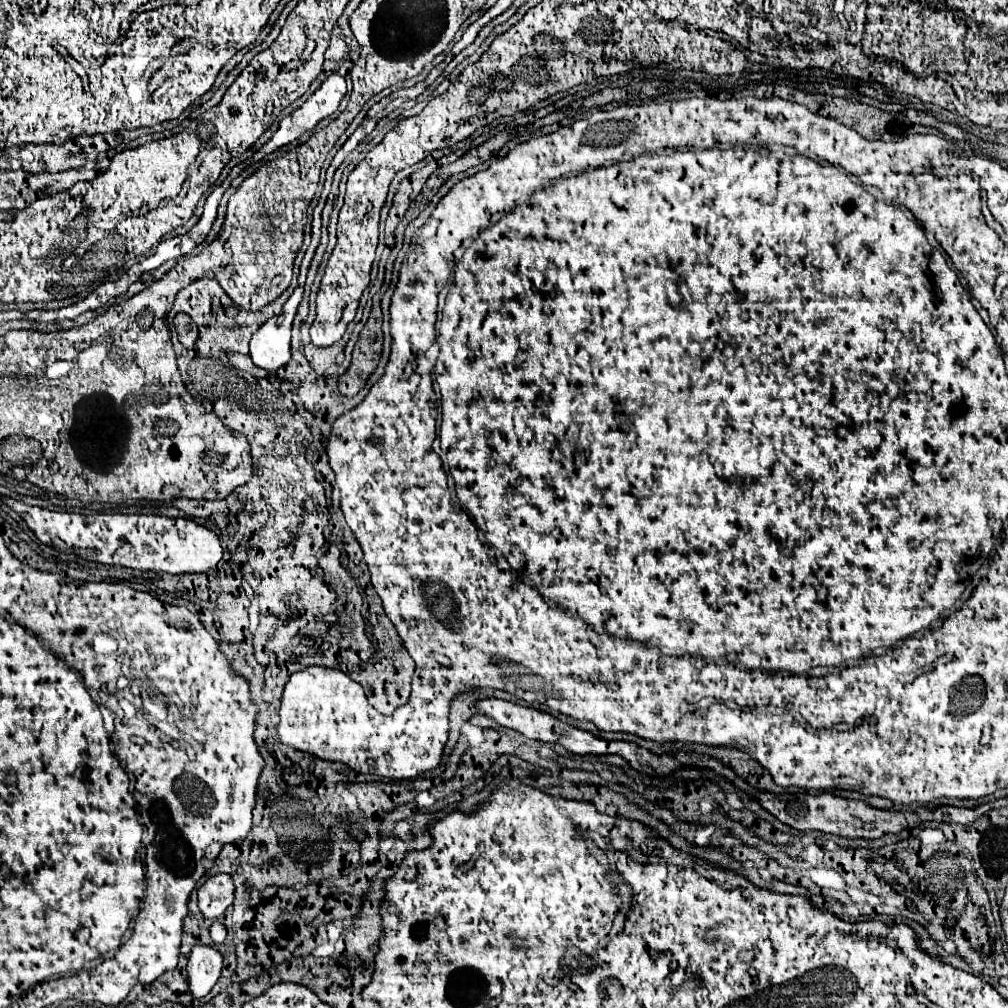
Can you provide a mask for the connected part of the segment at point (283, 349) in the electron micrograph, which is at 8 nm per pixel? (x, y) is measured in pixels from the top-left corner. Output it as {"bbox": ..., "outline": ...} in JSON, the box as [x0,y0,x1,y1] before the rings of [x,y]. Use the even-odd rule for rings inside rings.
{"bbox":[249,260,311,373],"outline":[[[302,260],[298,276],[299,284],[291,293],[291,297],[287,299],[287,303],[283,305],[283,311],[277,317],[271,317],[267,323],[263,323],[263,327],[257,329],[253,339],[251,339],[251,347],[249,347],[251,361],[269,373],[277,371],[279,367],[283,367],[291,359],[291,347],[289,347],[291,323],[293,323],[295,311],[297,311],[303,297],[310,263],[311,261],[307,263],[307,267],[303,271]]]}

